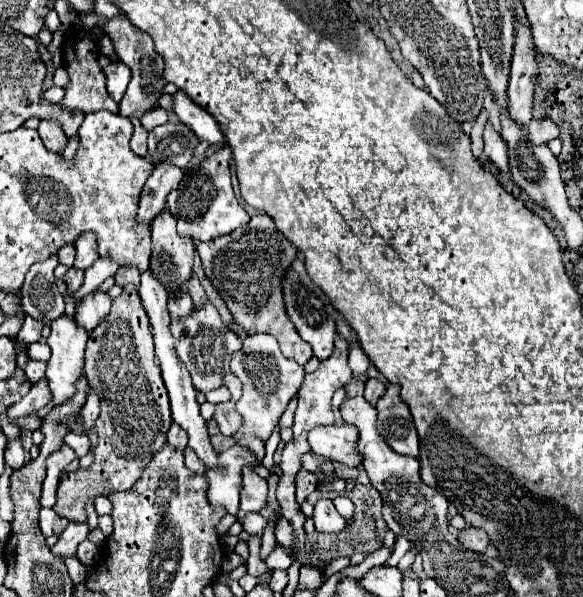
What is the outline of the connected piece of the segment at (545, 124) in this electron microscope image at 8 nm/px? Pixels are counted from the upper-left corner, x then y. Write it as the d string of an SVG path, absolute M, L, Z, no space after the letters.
M551 118L531 120L529 122L529 140L531 144L547 144L549 140L559 136L559 128Z

